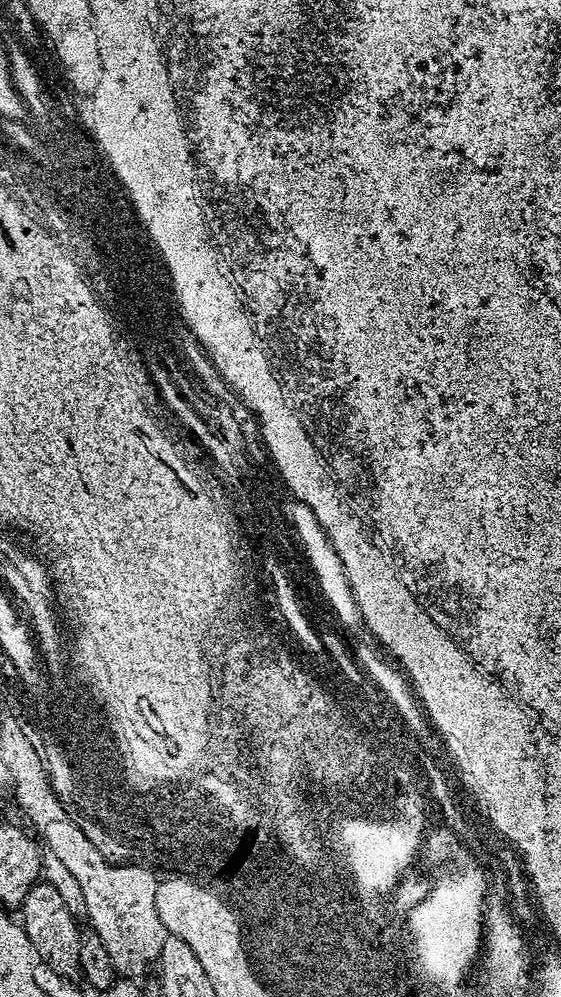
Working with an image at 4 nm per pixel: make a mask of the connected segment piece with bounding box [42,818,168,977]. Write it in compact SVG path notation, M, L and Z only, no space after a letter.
M72 818L53 822L42 829L43 843L48 843L47 851L78 878L82 886L84 912L90 923L91 931L102 938L102 946L112 955L117 973L124 976L143 977L148 967L160 959L162 943L168 933L158 918L155 909L153 883L145 872L133 871L118 866L106 859L105 853L92 845L92 840L75 824Z

